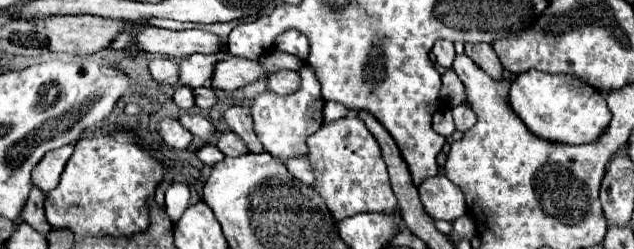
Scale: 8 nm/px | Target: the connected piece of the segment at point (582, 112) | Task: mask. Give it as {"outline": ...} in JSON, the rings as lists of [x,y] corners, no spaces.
{"outline":[[[537,69],[515,77],[515,81],[511,83],[509,105],[533,135],[565,145],[593,143],[605,133],[611,123],[611,111],[607,107],[607,101],[597,89],[581,83],[579,79],[549,75]]]}

